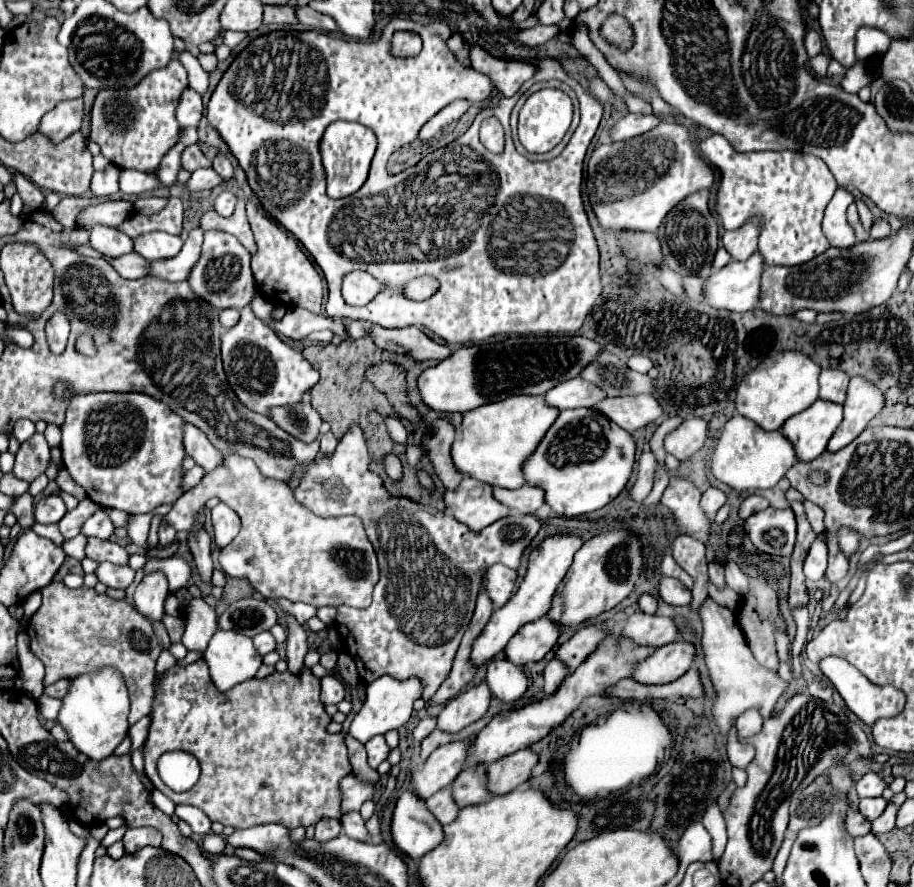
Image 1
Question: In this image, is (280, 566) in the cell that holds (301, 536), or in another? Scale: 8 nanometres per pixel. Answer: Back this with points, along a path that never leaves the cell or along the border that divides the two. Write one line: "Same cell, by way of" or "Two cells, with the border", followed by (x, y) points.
Same cell, by way of (291, 551)

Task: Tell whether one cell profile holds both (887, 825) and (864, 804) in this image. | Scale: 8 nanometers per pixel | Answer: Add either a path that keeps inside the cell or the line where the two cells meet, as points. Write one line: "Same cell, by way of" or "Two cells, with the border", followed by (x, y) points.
Two cells, with the border (872, 822), (875, 819), (877, 819), (877, 817), (881, 816), (881, 813), (883, 813), (883, 811), (887, 808), (888, 803)

